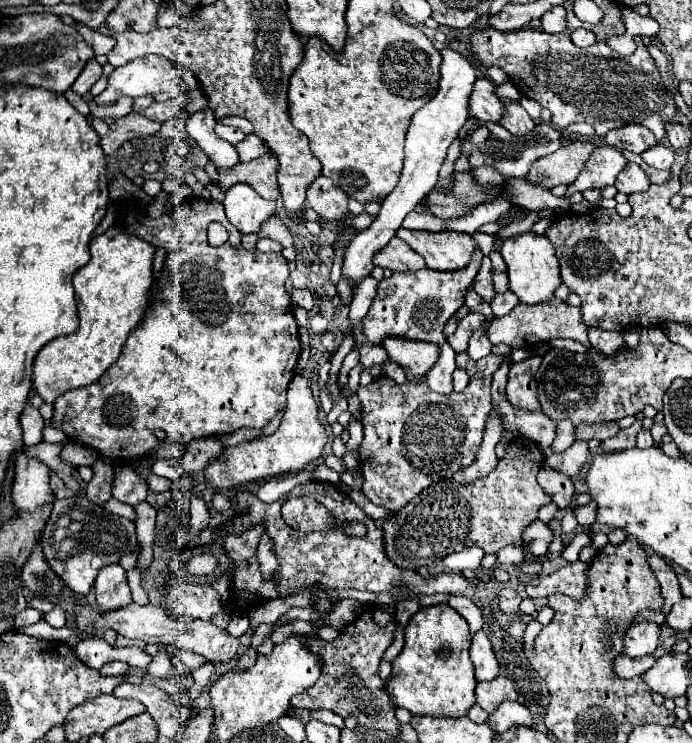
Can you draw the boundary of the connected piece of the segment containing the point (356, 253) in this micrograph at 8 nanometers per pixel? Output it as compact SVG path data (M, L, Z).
M449 46L439 48L439 54L443 58L439 90L433 96L433 100L429 100L429 104L425 104L413 116L413 122L407 130L407 140L405 140L405 166L401 170L401 178L399 178L395 190L383 200L381 210L375 216L375 220L371 222L371 226L367 230L359 232L345 250L341 276L351 282L353 290L361 284L361 280L365 276L371 274L373 256L379 250L383 250L387 246L387 242L395 236L395 232L401 228L403 218L433 190L433 186L437 182L439 168L445 160L447 148L457 138L457 132L461 130L461 126L469 118L469 96L473 90L473 80L477 80L475 68L463 54L455 52Z

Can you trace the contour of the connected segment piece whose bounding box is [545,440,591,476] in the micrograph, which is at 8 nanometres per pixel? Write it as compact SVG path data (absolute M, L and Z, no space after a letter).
M577 440L571 448L567 448L561 454L547 450L545 452L545 464L557 472L565 472L567 476L575 476L585 466L589 456L591 456L589 446L583 440Z

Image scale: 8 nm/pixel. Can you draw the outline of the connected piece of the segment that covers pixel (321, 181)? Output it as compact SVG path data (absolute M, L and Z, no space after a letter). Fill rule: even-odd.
M319 176L309 186L307 206L311 206L325 220L345 220L349 214L345 192L341 192L341 188L325 176Z

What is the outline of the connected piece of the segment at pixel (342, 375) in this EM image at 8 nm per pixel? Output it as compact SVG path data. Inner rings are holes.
M353 348L353 350L347 354L347 358L343 360L343 366L341 366L341 370L339 370L339 384L341 384L341 388L347 388L347 374L349 374L349 370L351 370L353 366L357 366L357 364L359 364L359 350Z

